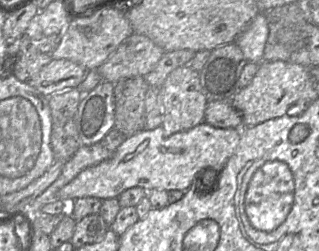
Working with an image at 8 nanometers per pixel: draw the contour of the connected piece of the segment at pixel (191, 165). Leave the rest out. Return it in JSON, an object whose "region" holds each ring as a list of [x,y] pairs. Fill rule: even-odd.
{"region":[[[205,122],[172,135],[166,135],[161,126],[153,130],[142,130],[127,137],[110,159],[81,171],[58,191],[57,199],[68,203],[84,197],[98,198],[102,201],[118,199],[124,191],[134,187],[143,188],[147,192],[187,191],[196,187],[196,179],[199,176],[201,178],[211,173],[219,176],[235,152],[239,140],[240,129],[220,129]]]}

